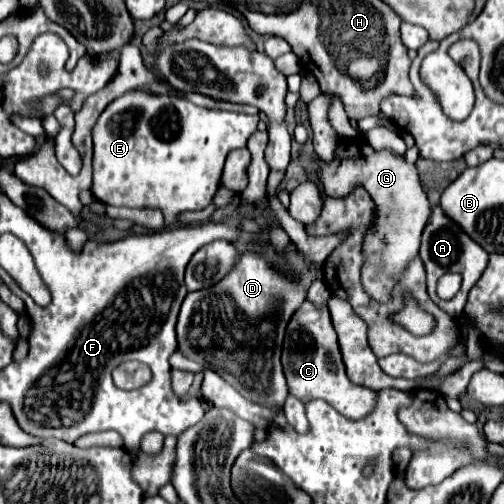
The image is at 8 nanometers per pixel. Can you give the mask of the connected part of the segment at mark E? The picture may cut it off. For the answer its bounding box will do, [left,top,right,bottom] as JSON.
[92,91,258,225]

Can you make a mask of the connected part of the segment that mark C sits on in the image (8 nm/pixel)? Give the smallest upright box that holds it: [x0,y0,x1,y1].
[282,299,376,421]

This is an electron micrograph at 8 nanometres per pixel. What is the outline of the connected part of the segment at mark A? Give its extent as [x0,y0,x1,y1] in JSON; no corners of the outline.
[420,205,488,317]

